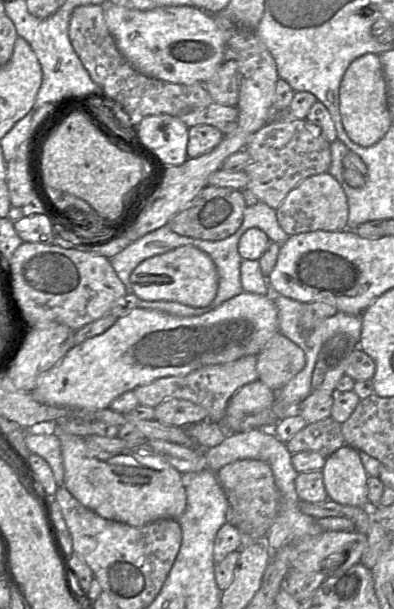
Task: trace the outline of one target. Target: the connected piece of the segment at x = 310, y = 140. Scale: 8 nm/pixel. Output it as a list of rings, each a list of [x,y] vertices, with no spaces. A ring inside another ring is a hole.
[[[272,120],[252,136],[245,148],[250,155],[250,161],[244,169],[248,176],[246,188],[273,209],[278,208],[302,180],[328,172],[331,165],[330,142],[319,128],[306,120]]]

